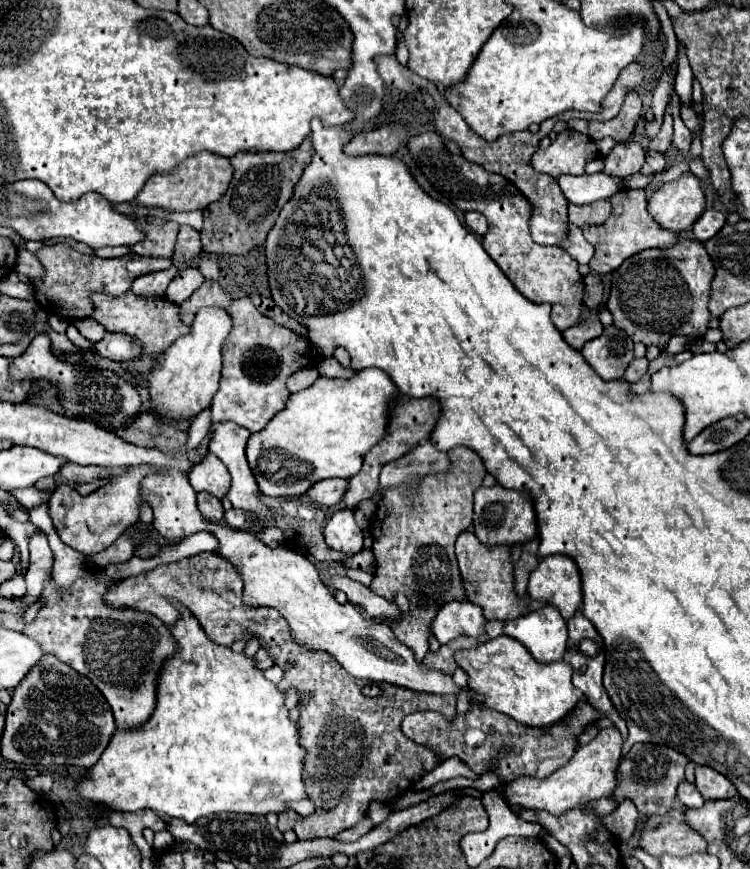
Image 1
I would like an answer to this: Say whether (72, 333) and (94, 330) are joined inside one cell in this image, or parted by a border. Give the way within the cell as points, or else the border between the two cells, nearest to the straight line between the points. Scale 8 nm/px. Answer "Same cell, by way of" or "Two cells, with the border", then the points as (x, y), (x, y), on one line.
Two cells, with the border (71, 323), (74, 326), (76, 326), (76, 328), (78, 328), (78, 332), (80, 332), (80, 334), (82, 334), (84, 338), (87, 338), (91, 343)

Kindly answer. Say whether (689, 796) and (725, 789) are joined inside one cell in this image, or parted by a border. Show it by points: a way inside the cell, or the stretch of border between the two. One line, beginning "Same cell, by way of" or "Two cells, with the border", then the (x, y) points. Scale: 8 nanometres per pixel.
Two cells, with the border (695, 784), (696, 788), (700, 791), (700, 794), (702, 794), (702, 796), (705, 798), (705, 801)

